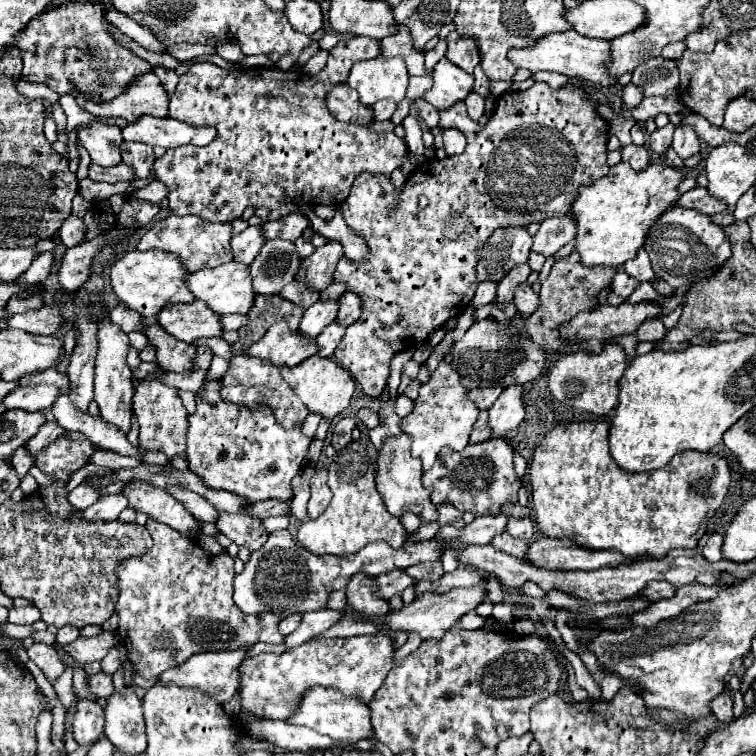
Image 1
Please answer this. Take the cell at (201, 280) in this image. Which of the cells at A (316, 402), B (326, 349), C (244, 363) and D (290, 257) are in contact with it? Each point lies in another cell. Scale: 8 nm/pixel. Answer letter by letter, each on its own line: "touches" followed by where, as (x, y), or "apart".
A: apart
B: apart
C: apart
D: touches (252, 280)

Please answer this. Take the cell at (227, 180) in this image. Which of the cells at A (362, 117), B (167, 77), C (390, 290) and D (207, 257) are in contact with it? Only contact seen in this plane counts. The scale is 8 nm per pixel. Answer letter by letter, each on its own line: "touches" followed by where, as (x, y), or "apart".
A: touches (333, 114)
B: touches (176, 86)
C: touches (359, 174)
D: touches (201, 218)

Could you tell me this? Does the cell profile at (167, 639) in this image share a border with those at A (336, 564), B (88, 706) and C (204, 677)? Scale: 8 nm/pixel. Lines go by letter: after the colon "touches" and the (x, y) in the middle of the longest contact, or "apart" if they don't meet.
A: touches (236, 604)
B: apart
C: touches (200, 652)

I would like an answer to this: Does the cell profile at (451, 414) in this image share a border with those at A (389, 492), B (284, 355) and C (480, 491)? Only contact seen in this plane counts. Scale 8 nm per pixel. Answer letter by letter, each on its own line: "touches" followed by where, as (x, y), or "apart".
A: touches (410, 449)
B: apart
C: touches (441, 451)

